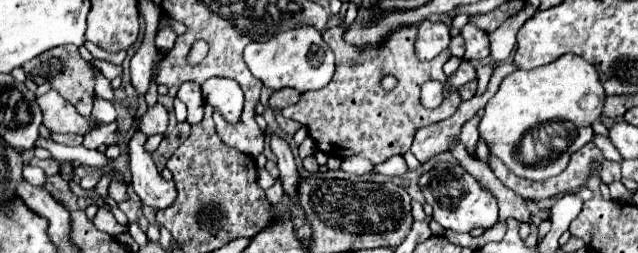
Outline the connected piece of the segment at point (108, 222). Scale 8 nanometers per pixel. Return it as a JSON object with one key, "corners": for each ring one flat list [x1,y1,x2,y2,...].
{"corners":[[104,207,98,209,98,213,96,213,96,217,94,217,94,225,96,225,100,231,106,231,106,233,112,235,112,237,118,237,120,233,128,233,128,225,120,225,120,223,114,219,114,215,112,215,108,209,104,209]]}

